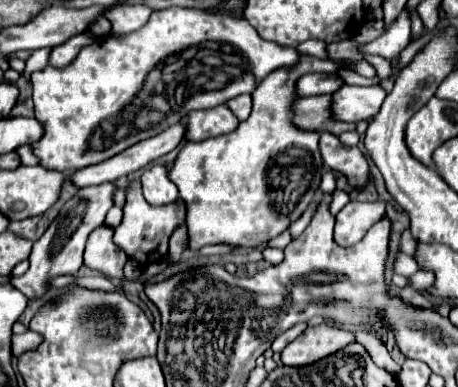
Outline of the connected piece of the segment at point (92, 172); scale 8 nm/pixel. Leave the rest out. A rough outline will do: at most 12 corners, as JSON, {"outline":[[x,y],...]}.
{"outline":[[184,124],[72,172],[76,188],[114,182],[168,154]]}

